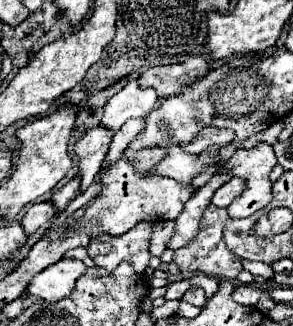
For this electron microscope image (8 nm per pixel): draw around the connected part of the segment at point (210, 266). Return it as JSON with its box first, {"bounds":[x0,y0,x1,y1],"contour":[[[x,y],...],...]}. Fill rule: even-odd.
{"bounds":[174,204,242,280],"contour":[[[212,204],[206,208],[206,212],[200,220],[200,234],[188,246],[184,246],[184,252],[182,252],[182,248],[178,248],[174,252],[174,262],[178,264],[182,274],[202,272],[206,276],[220,278],[220,280],[236,280],[236,276],[242,272],[242,260],[236,254],[232,254],[224,244],[222,230],[224,230],[226,220],[228,220],[228,212],[224,208],[216,208]]]}

